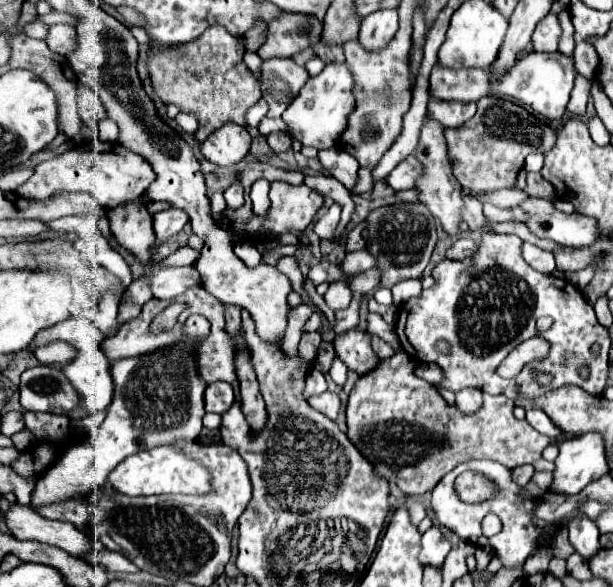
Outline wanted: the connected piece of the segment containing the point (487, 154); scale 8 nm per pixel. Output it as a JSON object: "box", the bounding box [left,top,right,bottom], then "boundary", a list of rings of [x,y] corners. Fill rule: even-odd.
{"box":[444,96,556,192],"boundary":[[[498,96],[482,98],[474,118],[458,128],[446,128],[444,136],[450,162],[454,164],[454,176],[462,188],[472,192],[514,188],[516,176],[524,168],[524,158],[532,152],[548,152],[556,142],[556,130],[552,126],[542,124],[526,108]]]}

